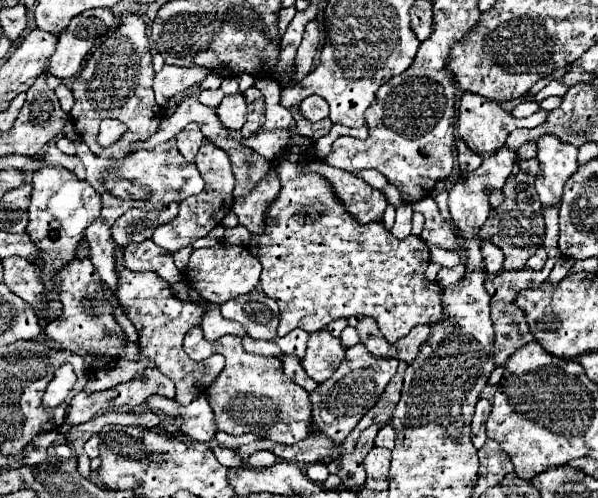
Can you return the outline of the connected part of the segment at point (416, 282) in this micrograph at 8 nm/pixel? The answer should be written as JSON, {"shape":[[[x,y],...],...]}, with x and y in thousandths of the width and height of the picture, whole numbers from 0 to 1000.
{"shape":[[[428,159],[425,175],[438,183],[445,203],[441,263],[488,259],[485,291],[468,311],[475,323],[462,327],[462,339],[472,359],[472,384],[448,420],[441,468],[425,472],[425,480],[435,484],[431,500],[435,508],[431,520],[438,528],[435,576],[468,616],[465,673],[478,673],[495,657],[508,661],[512,669],[525,669],[559,641],[609,633],[629,645],[635,669],[649,689],[662,689],[666,681],[679,677],[686,661],[696,653],[719,653],[739,645],[742,616],[736,572],[716,568],[709,560],[709,544],[716,536],[716,492],[692,472],[682,472],[679,480],[662,480],[652,464],[642,460],[635,444],[599,452],[599,444],[575,424],[572,408],[565,408],[552,367],[542,355],[535,355],[532,347],[505,347],[508,311],[525,311],[525,295],[518,279],[502,275],[495,267],[488,227],[468,211],[468,171],[458,159]]]}

